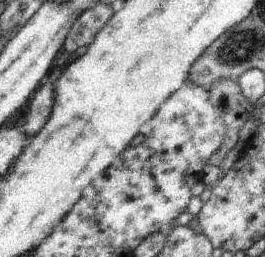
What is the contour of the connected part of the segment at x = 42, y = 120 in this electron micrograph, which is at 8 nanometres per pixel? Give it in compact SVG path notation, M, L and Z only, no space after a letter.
M48 78L35 90L33 99L27 107L25 125L22 129L28 139L37 135L47 125L51 117L51 107L53 107L53 81Z

